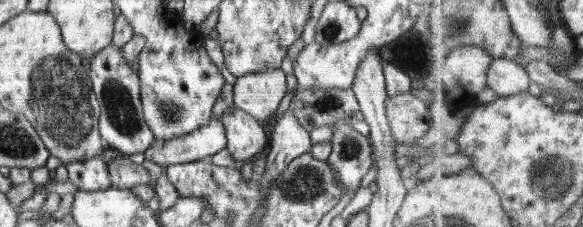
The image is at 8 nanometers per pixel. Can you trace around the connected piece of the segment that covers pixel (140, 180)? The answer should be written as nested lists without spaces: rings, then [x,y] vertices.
[[[127,154],[116,156],[114,160],[110,160],[107,165],[110,173],[110,181],[112,188],[116,189],[131,189],[138,184],[150,184],[150,174],[141,165],[138,165]]]

